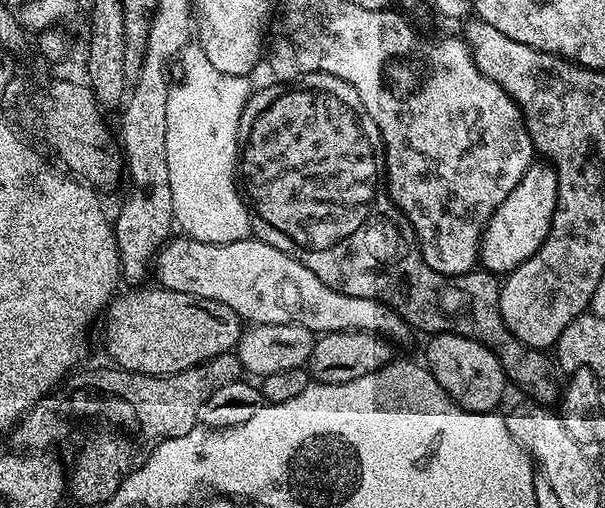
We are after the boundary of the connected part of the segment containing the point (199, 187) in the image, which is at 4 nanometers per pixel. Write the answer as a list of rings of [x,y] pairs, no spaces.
[[[197,42],[186,44],[179,57],[180,64],[181,81],[170,87],[167,98],[167,170],[171,174],[171,202],[176,227],[182,228],[188,239],[208,244],[244,240],[251,232],[249,210],[239,191],[235,173],[239,168],[239,118],[251,95],[250,81],[243,76],[223,74],[223,70],[218,70],[209,61]]]

